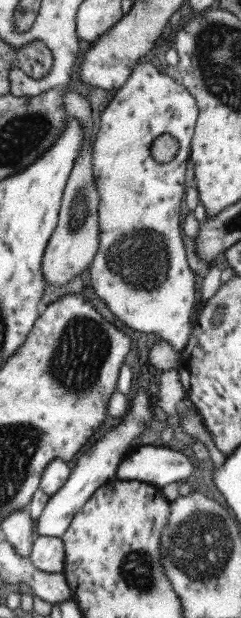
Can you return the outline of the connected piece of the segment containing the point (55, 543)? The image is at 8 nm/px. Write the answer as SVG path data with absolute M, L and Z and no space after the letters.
M40 535L33 542L30 556L32 565L47 573L63 573L66 555L62 537Z

